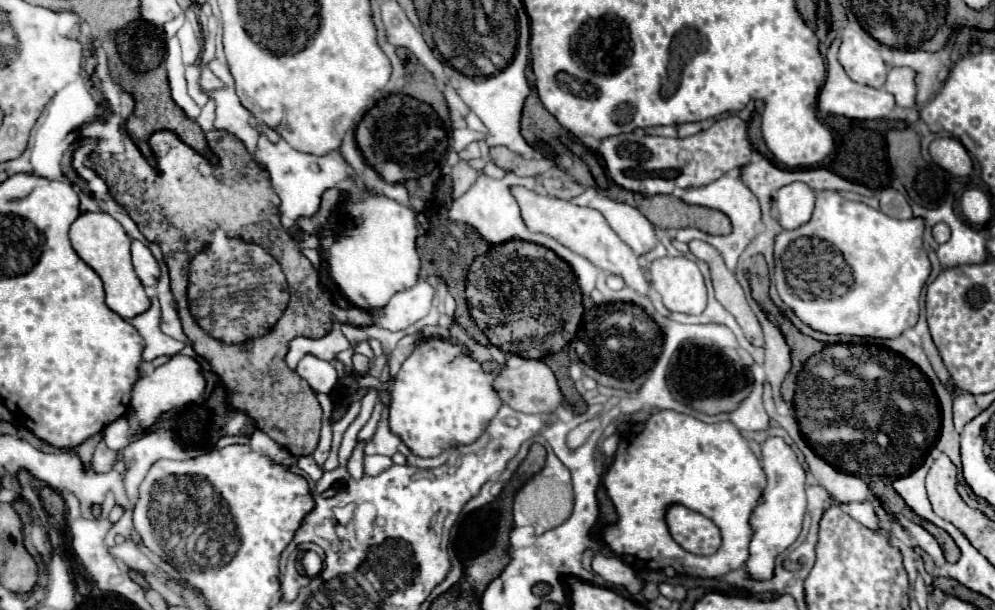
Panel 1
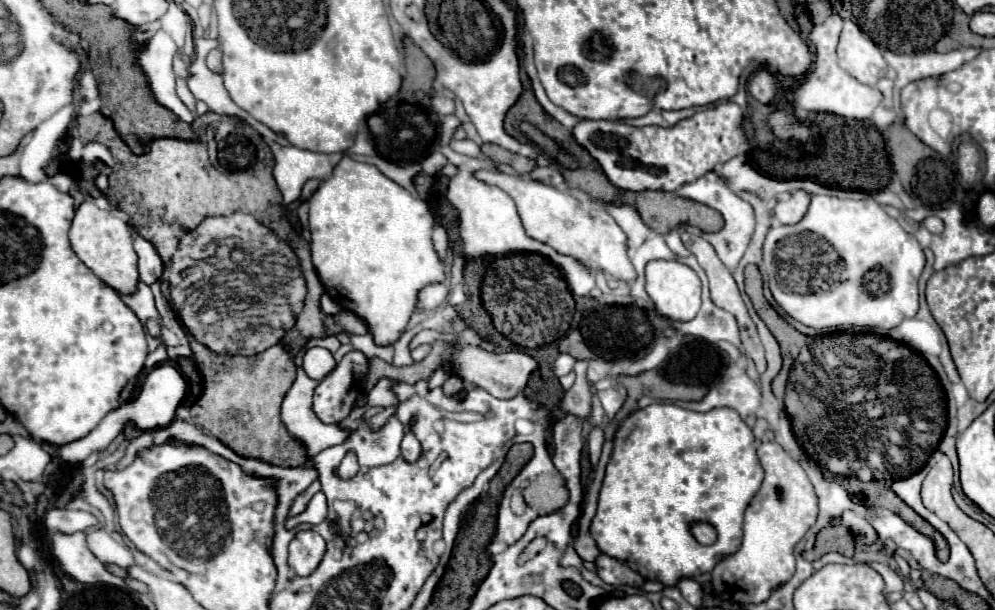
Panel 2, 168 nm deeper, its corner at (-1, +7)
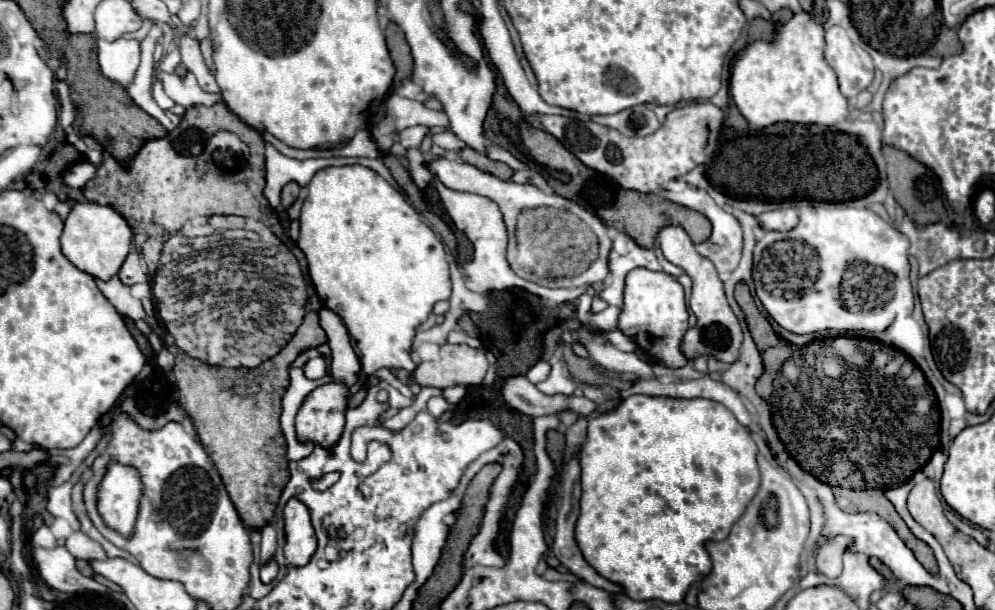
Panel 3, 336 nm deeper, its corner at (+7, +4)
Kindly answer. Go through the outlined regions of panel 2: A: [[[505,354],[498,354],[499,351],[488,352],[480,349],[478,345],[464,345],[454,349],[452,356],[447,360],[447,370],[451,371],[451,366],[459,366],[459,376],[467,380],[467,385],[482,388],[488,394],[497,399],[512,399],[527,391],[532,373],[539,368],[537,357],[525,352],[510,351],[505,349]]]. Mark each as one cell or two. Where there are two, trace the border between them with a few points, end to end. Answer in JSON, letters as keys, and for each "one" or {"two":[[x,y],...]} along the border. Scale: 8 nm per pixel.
{"A":"one"}

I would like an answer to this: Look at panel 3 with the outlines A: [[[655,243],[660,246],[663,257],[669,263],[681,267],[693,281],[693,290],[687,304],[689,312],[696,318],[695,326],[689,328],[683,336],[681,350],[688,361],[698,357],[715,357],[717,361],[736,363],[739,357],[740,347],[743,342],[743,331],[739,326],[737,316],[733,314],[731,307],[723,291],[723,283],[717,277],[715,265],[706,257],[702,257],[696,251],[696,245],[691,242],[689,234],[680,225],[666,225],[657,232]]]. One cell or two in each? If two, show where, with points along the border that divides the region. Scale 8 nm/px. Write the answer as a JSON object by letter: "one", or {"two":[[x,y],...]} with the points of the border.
{"A":"one"}

